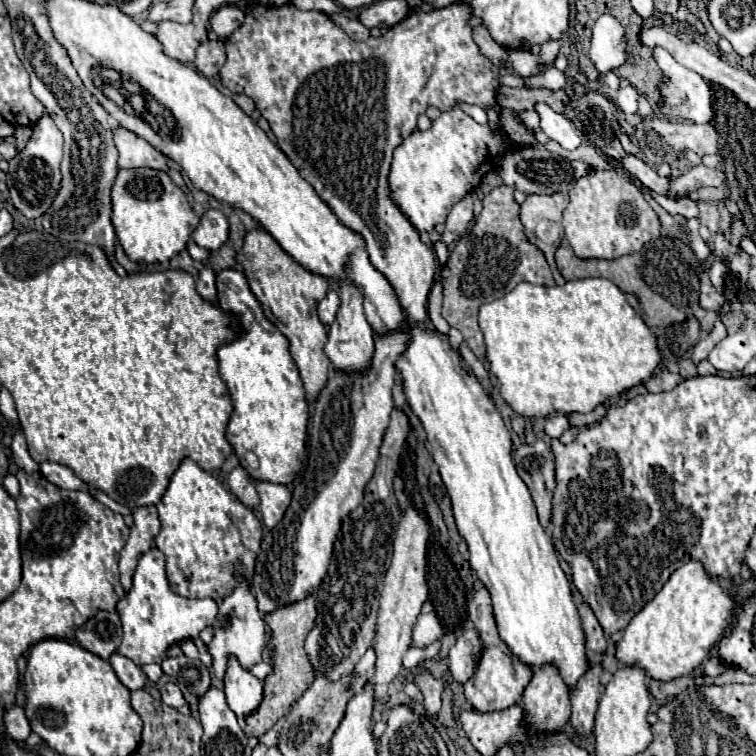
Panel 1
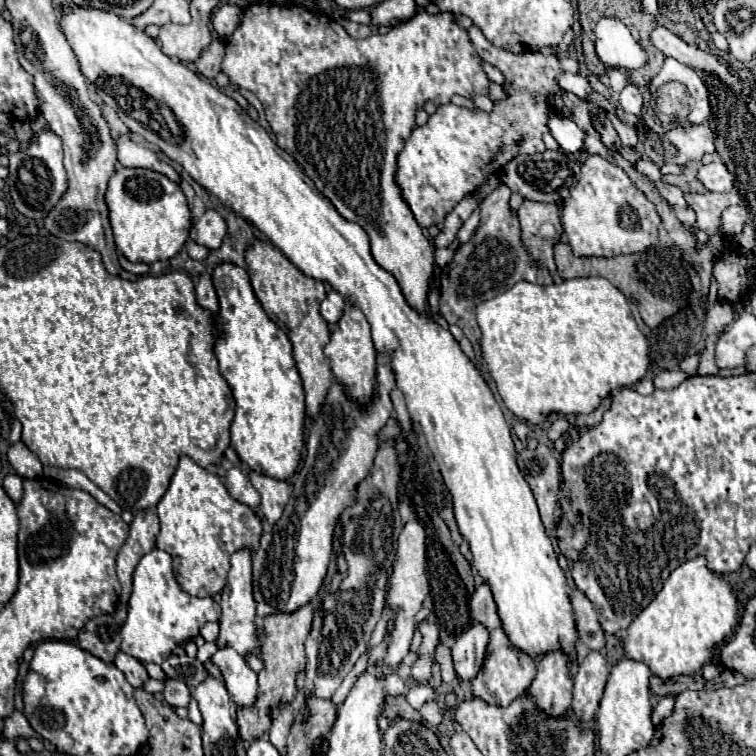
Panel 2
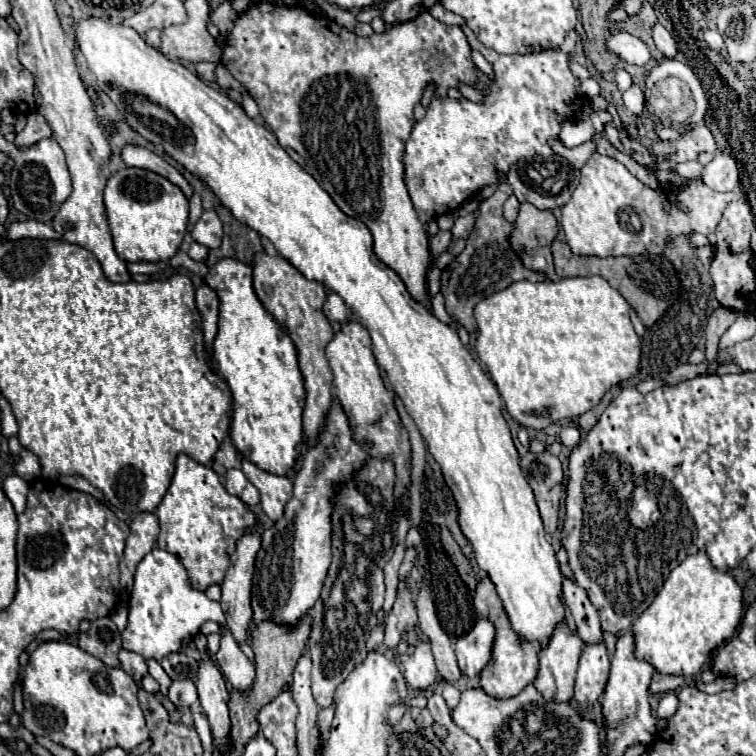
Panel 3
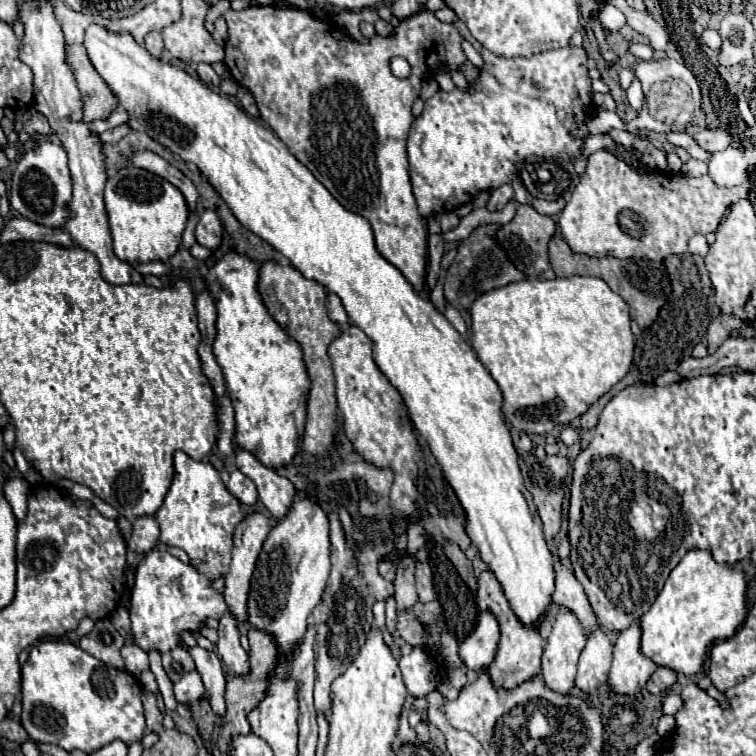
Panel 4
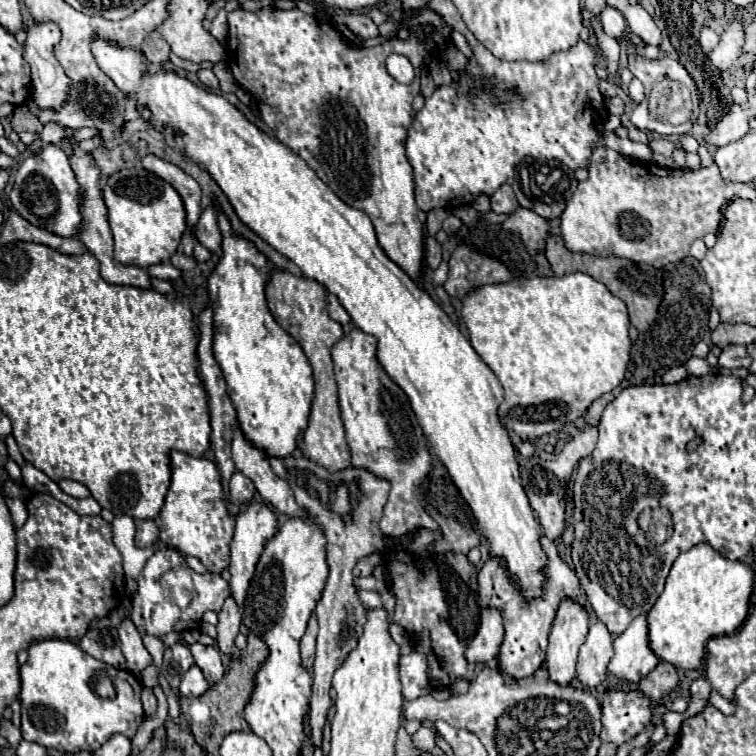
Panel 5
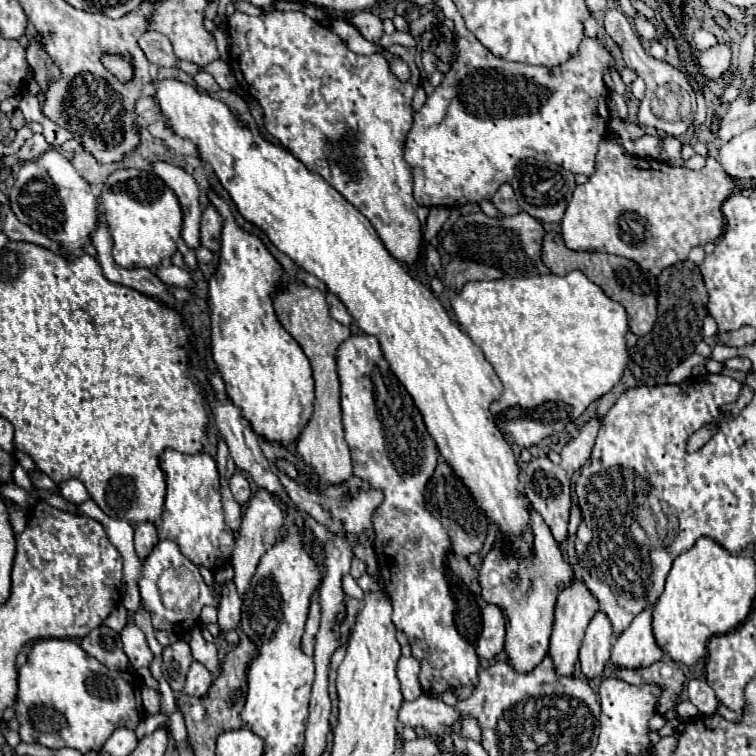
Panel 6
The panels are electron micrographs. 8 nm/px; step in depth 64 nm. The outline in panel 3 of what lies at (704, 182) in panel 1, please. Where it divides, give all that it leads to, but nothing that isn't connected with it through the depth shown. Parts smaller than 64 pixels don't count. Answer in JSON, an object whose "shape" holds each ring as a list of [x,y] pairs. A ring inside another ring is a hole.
{"shape":[[[716,152],[714,160],[704,166],[702,180],[718,192],[728,192],[740,186],[740,168],[738,160],[726,152]]]}

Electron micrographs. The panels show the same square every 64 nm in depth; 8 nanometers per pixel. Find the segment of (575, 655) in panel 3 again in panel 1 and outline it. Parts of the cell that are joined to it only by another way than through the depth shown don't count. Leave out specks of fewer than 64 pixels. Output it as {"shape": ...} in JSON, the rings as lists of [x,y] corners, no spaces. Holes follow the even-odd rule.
{"shape":[[[544,664],[534,668],[532,682],[526,686],[522,696],[522,706],[526,710],[526,722],[532,732],[558,732],[566,726],[570,718],[570,688],[558,674],[554,664]]]}

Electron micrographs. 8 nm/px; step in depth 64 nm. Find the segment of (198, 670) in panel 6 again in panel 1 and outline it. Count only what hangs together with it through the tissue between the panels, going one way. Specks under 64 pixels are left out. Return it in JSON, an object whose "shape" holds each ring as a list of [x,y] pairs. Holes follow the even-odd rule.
{"shape":[[[174,682],[164,684],[164,688],[160,690],[160,694],[162,694],[162,702],[168,704],[168,706],[172,706],[172,708],[180,708],[180,706],[186,704],[182,690]]]}

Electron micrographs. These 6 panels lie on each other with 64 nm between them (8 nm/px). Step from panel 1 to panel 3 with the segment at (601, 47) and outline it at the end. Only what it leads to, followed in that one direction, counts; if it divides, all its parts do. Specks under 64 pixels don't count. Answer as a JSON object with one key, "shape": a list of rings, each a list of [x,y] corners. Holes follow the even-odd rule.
{"shape":[[[618,32],[608,36],[608,48],[618,54],[622,60],[626,60],[628,64],[636,64],[636,66],[644,66],[650,62],[650,52],[646,48],[646,44],[640,38],[630,36],[628,32]]]}

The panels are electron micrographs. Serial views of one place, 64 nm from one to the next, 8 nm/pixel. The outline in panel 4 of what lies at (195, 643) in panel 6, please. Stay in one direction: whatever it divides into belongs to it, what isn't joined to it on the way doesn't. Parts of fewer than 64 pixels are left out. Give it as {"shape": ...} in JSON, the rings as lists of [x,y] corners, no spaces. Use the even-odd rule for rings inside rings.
{"shape":[[[192,646],[190,654],[196,662],[196,670],[200,672],[204,686],[206,686],[206,696],[210,700],[212,712],[216,716],[224,716],[224,670],[222,670],[222,660],[218,658],[216,652],[204,650],[200,646]]]}

